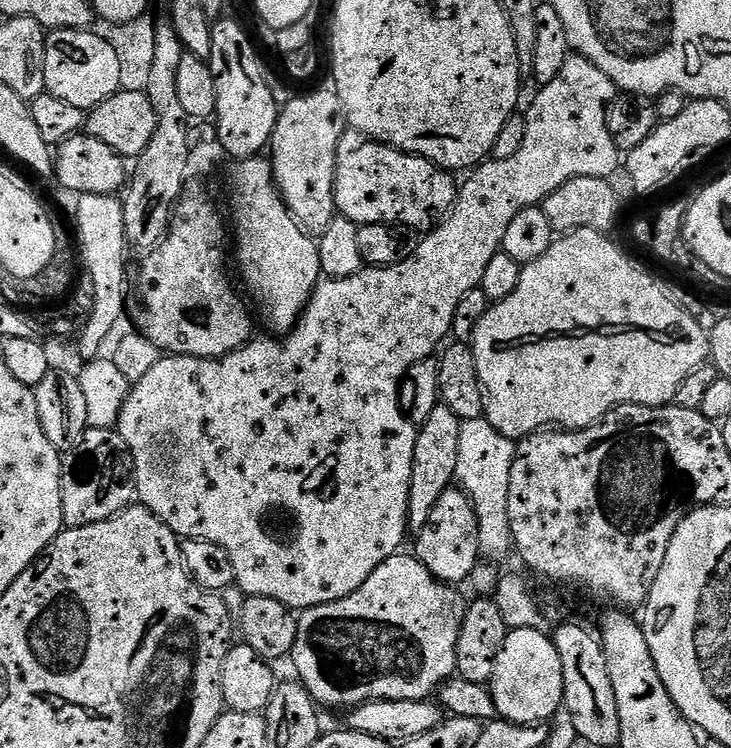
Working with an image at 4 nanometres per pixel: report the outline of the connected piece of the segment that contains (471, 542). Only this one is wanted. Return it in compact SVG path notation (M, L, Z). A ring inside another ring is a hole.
M459 486L447 488L442 494L442 498L438 498L434 510L430 510L430 518L426 522L426 526L422 526L422 530L415 533L416 549L414 549L414 555L416 559L424 563L426 570L430 570L430 574L434 574L438 579L443 580L445 584L463 585L463 580L475 570L476 563L482 560L480 535L478 534L479 525L472 499L468 497L464 489Z

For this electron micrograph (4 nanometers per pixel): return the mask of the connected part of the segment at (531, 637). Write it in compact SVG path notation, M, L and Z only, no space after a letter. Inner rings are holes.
M514 629L509 631L502 650L494 662L494 674L490 681L497 717L515 724L543 725L564 703L562 661L555 649L553 637L538 629Z

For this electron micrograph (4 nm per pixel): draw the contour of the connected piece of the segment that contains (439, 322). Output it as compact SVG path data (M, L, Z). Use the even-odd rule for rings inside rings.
M575 54L569 55L558 78L543 85L539 91L524 116L526 138L514 153L514 158L489 158L479 165L469 175L473 176L465 184L459 185L452 211L421 239L418 250L414 250L414 254L406 258L406 262L385 268L365 266L358 274L350 274L350 278L321 279L313 290L312 297L308 299L300 321L292 327L291 332L279 338L268 338L272 340L253 338L238 351L216 360L168 354L154 366L150 366L150 370L146 370L146 378L131 385L131 391L121 408L118 431L126 442L136 467L136 495L139 503L150 509L162 522L166 522L174 535L184 540L205 540L222 546L222 550L230 554L236 575L235 583L238 588L240 584L245 597L274 598L274 602L282 602L293 610L338 602L354 594L354 590L358 590L358 586L362 586L362 582L366 582L366 578L370 578L370 574L374 574L374 570L382 566L382 562L401 551L400 543L403 542L404 535L409 535L410 532L410 474L414 470L414 442L418 431L417 425L408 419L402 407L402 381L413 366L429 359L449 339L458 302L462 302L462 298L470 294L470 290L479 288L482 273L486 271L490 258L502 251L500 243L502 238L506 238L506 229L521 210L543 205L547 196L554 194L554 190L558 190L575 176L589 176L599 180L612 178L616 167L619 164L621 167L622 164L622 153L610 136L607 126L608 106L616 99L618 89L615 82L606 78L606 74L598 70L598 66L594 66L594 62Z

